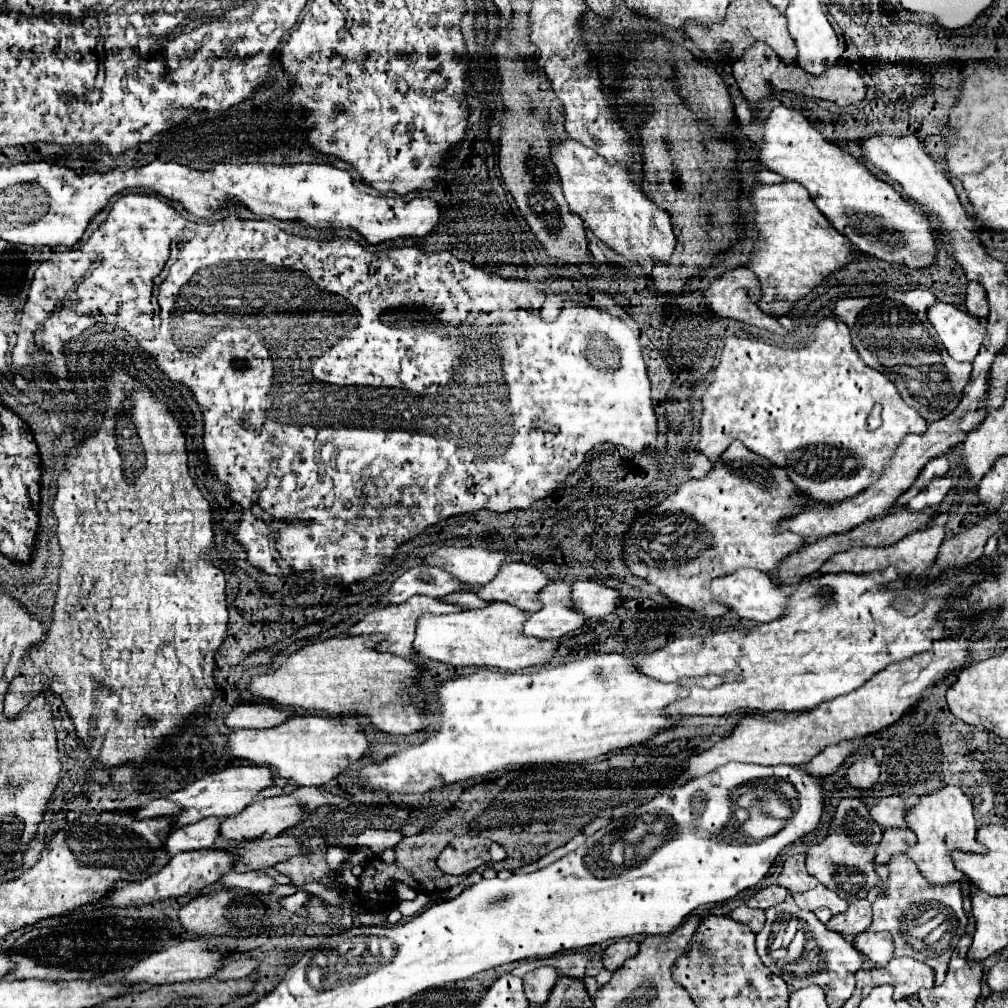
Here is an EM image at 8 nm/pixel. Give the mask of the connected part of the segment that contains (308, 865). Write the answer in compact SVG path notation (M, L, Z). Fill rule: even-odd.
M308 838L306 846L310 848L310 858L306 856L294 856L282 864L276 866L278 872L286 874L292 878L292 884L306 884L306 882L318 882L324 878L324 874L330 874L330 868L324 860L326 848L324 840L318 838Z

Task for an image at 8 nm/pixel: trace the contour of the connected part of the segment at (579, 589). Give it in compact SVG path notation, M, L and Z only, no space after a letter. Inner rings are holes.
M576 580L572 586L572 600L576 610L586 618L604 618L622 604L618 590L592 580Z

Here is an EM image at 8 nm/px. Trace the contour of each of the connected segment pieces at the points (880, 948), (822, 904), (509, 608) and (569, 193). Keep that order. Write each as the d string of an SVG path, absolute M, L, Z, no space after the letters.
M864 932L858 934L852 942L862 954L866 954L878 966L884 966L884 962L888 962L888 958L894 956L894 942L892 934L888 932Z
M818 884L816 888L804 892L804 894L794 894L794 902L804 908L804 910L820 910L820 908L828 908L834 916L842 914L844 910L848 910L848 902L838 898L838 894L834 894L832 890L828 890L826 886Z
M492 602L490 606L480 610L464 610L446 616L424 614L416 628L414 648L428 660L452 666L498 668L502 672L516 672L530 666L544 666L556 654L558 640L540 640L524 636L522 626L526 620L528 614L516 610L516 606L508 602Z
M572 138L552 146L552 162L572 214L582 218L584 226L590 228L598 240L622 254L630 264L638 264L646 258L654 264L668 262L672 250L676 248L670 216L630 180L628 172L620 164L610 166L594 148L586 148Z

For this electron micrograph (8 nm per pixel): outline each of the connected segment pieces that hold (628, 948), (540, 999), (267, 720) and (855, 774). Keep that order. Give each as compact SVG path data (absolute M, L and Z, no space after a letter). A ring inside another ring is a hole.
M616 940L614 944L610 944L606 950L604 950L604 956L602 956L602 964L606 970L610 972L616 972L628 958L634 958L638 954L638 944L634 940Z
M540 966L528 974L524 974L524 994L530 1004L542 1006L548 1002L548 994L552 992L552 986L556 986L556 970L550 966Z
M240 704L234 706L234 710L226 718L226 726L238 730L268 730L272 726L278 726L280 722L286 722L290 716L296 716L296 712L280 710L268 704Z
M866 756L864 760L848 768L848 784L860 790L872 788L878 782L878 776L880 776L880 764L874 760L874 756Z

